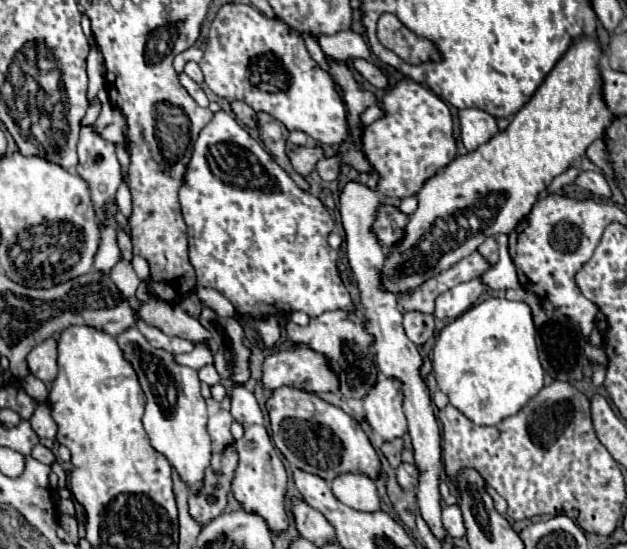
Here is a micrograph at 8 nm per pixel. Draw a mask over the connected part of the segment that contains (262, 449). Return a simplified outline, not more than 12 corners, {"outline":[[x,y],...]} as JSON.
{"outline":[[265,426],[237,440],[231,484],[271,532],[287,528],[287,474]]}

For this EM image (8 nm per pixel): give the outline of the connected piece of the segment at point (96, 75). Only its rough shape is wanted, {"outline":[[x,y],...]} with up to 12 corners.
{"outline":[[97,46],[89,52],[89,100],[105,86],[105,60]]}

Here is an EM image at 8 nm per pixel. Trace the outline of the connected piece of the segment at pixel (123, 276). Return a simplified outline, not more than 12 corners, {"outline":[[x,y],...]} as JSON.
{"outline":[[121,260],[111,280],[131,310],[143,306],[137,298],[141,280],[131,262]]}

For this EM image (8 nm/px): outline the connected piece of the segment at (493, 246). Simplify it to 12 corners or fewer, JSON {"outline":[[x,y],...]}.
{"outline":[[487,238],[477,250],[491,266],[499,258],[495,238]]}

